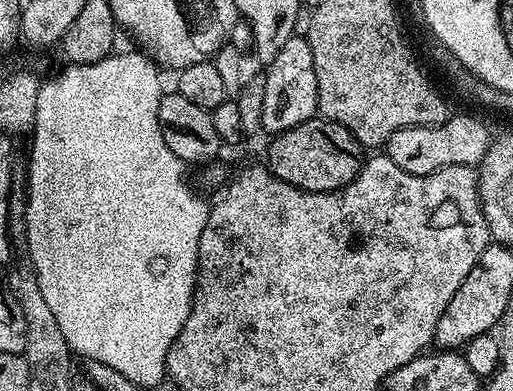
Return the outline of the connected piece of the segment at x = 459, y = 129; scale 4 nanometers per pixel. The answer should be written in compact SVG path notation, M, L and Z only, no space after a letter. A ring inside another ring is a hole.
M453 115L441 125L415 125L394 131L387 143L386 155L402 171L410 171L410 175L430 175L455 165L479 166L493 140L493 134L488 134L487 127L478 118Z

